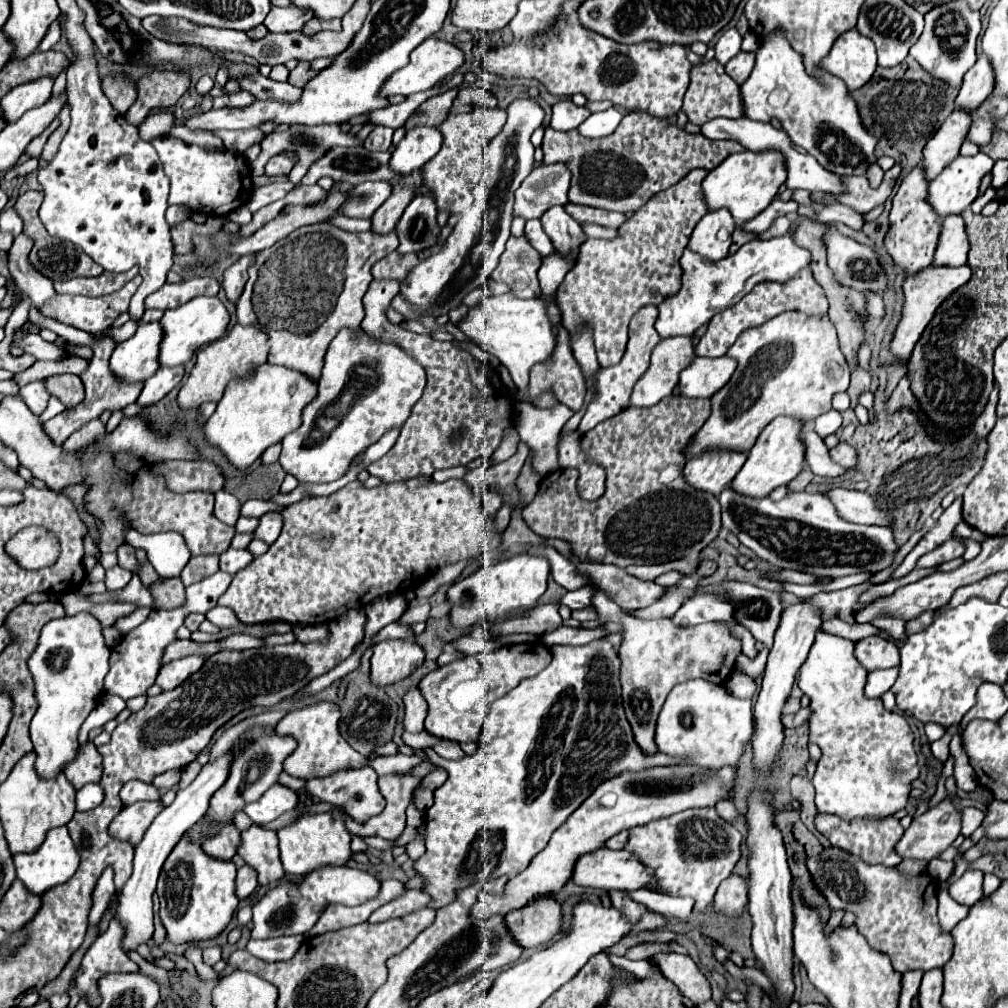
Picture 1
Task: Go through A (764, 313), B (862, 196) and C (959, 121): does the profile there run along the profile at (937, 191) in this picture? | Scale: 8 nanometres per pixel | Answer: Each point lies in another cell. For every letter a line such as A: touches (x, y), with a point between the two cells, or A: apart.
A: apart
B: apart
C: touches (944, 168)

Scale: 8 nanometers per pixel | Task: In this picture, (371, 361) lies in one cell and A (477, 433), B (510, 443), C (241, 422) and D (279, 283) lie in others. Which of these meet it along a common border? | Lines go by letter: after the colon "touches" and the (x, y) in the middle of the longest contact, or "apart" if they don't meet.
A: touches (422, 391)
B: apart
C: touches (300, 414)
D: touches (329, 345)

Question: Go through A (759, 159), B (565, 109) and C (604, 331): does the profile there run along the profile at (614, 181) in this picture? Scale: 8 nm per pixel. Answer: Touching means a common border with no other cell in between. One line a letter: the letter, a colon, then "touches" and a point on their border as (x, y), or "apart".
A: touches (726, 158)
B: touches (561, 130)
C: touches (671, 185)

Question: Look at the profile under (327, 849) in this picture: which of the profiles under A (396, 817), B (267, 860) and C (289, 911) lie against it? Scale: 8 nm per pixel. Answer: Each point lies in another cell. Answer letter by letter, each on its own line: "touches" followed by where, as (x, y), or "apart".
A: touches (347, 827)
B: touches (278, 853)
C: touches (323, 865)

